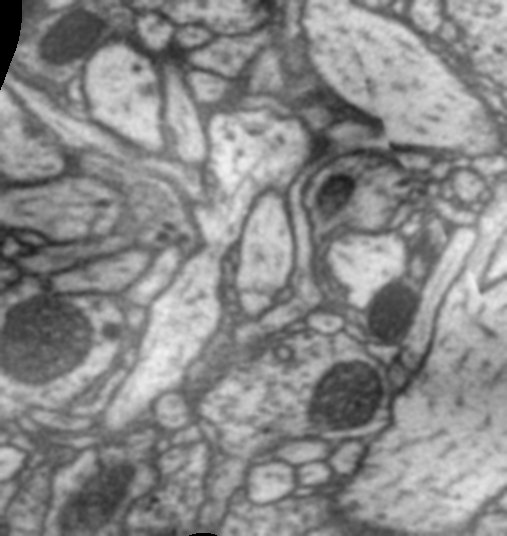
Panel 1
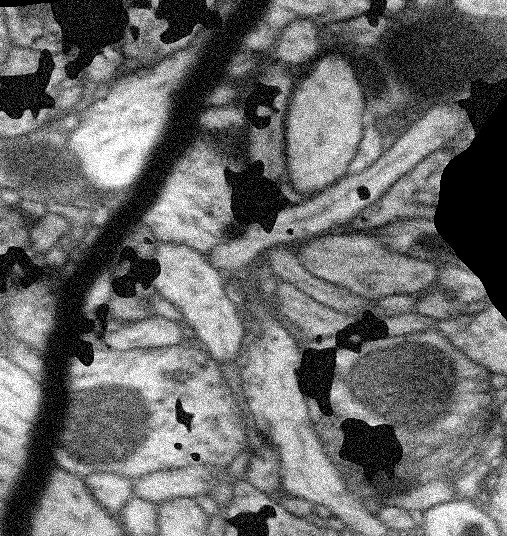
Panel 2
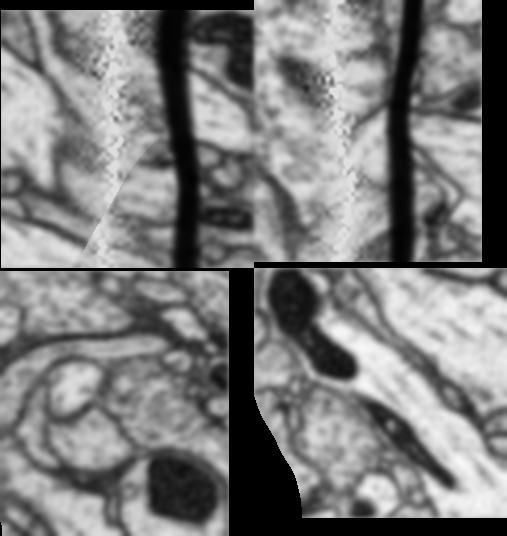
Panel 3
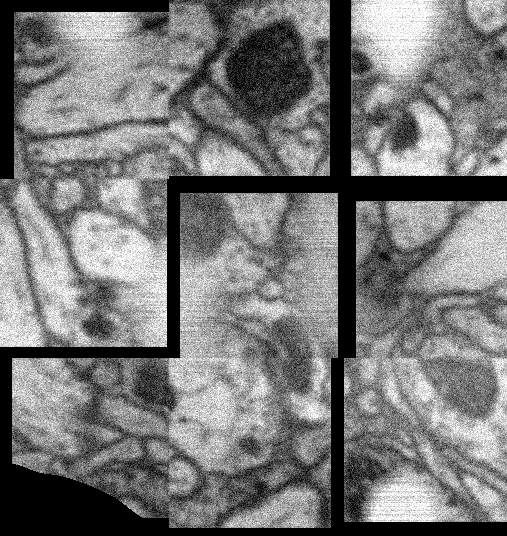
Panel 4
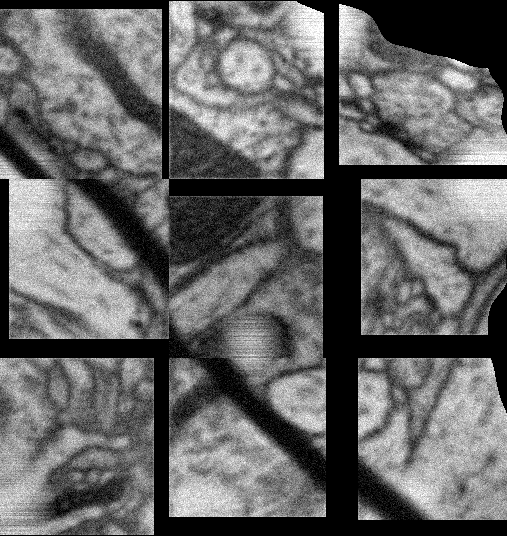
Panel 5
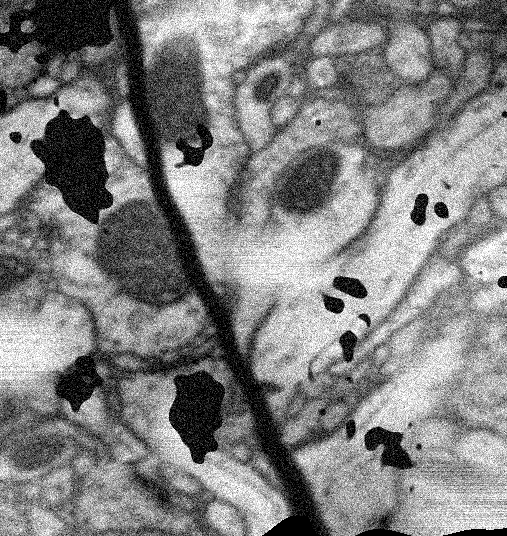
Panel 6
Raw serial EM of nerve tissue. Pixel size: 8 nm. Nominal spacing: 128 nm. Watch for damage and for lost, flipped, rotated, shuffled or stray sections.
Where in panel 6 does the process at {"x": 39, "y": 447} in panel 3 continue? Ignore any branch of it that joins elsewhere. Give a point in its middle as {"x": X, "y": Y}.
{"x": 447, "y": 54}

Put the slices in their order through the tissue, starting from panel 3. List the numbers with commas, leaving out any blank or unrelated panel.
3, 6, 5, 4, 1, 2

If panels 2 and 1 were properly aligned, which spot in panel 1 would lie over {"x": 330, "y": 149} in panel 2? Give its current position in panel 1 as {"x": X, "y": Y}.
{"x": 114, "y": 97}

